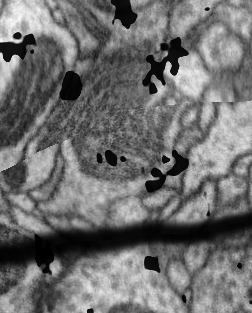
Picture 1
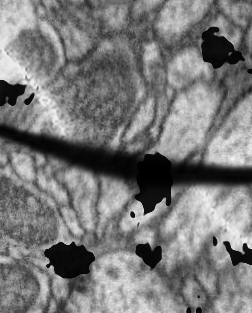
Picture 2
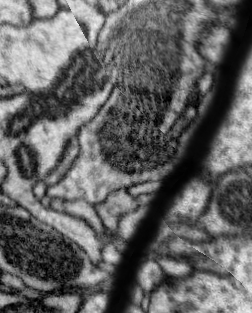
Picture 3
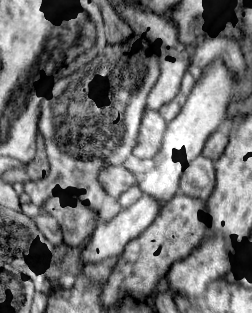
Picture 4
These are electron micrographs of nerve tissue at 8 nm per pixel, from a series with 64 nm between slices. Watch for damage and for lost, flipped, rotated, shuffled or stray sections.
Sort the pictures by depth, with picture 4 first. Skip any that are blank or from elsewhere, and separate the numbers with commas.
4, 2, 1, 3

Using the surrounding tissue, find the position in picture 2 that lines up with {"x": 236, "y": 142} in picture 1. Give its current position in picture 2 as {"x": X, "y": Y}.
{"x": 188, "y": 138}

